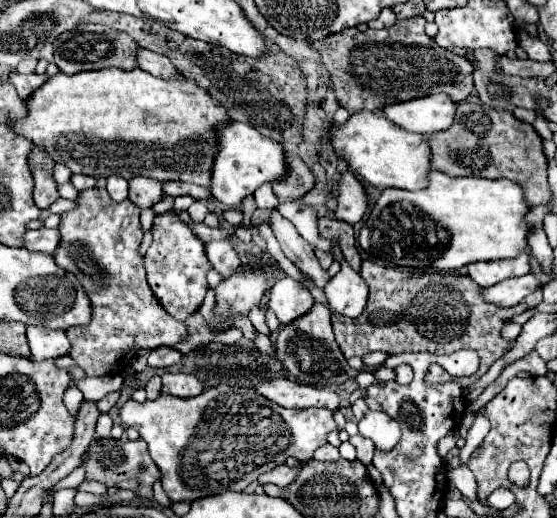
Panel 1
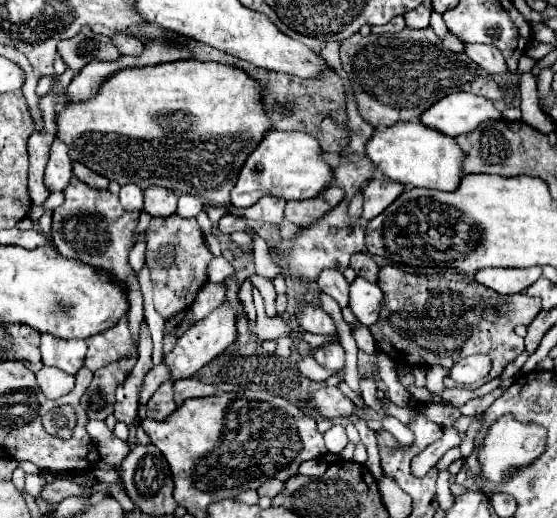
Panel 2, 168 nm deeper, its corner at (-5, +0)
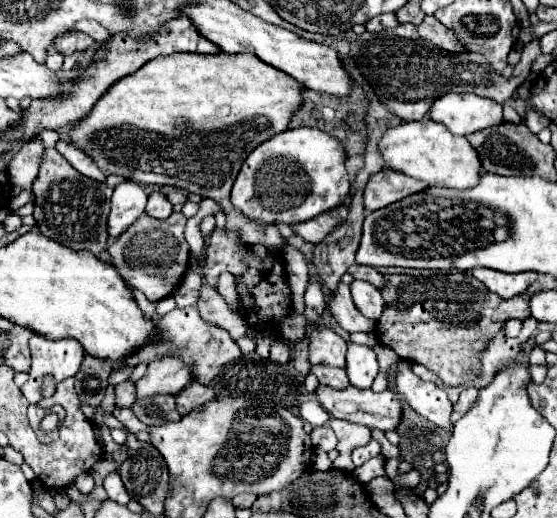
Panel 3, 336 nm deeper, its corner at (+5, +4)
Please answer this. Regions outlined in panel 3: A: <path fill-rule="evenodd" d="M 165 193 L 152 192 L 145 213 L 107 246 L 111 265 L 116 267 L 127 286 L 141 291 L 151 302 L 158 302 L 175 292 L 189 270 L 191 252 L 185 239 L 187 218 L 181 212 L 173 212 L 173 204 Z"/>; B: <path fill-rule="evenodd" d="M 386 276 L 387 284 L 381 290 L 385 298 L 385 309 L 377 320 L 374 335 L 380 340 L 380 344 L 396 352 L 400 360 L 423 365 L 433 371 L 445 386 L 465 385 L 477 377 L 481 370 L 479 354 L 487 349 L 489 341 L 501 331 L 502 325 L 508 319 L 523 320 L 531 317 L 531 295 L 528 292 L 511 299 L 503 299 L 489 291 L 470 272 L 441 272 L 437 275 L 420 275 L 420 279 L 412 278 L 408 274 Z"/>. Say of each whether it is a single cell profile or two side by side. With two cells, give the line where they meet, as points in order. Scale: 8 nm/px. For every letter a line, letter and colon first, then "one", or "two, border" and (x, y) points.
A: two, border (145, 211), (149, 216), (159, 219), (169, 216), (172, 211)
B: one

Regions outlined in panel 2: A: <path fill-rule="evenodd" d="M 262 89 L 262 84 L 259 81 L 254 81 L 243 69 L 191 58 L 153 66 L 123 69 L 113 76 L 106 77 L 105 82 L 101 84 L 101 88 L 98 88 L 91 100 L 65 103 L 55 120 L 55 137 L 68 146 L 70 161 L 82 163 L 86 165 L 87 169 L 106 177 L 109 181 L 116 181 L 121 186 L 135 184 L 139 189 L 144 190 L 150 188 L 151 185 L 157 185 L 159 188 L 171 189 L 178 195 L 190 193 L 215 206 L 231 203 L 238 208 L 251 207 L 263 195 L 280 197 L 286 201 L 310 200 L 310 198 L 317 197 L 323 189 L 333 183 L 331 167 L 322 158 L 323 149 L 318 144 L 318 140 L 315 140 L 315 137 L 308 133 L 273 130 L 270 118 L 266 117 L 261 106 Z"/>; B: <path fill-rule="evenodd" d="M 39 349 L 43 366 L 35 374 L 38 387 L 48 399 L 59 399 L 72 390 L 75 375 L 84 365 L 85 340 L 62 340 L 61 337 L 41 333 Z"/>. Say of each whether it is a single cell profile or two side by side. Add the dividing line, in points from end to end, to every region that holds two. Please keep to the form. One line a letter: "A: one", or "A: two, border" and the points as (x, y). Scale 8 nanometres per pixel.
A: two, border (271, 129), (255, 145), (239, 168), (236, 180), (229, 190), (229, 202)
B: two, border (43, 366), (57, 367), (74, 376)

